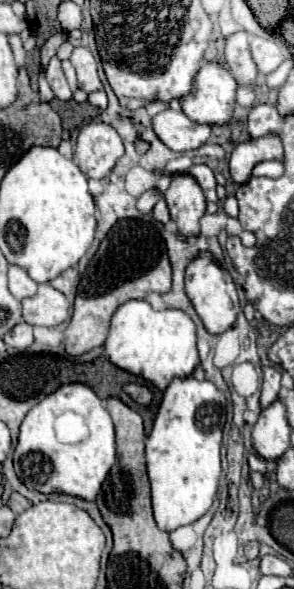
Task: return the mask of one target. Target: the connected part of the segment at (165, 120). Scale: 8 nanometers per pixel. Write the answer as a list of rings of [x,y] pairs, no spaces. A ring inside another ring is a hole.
[[[162,111],[152,117],[160,141],[172,151],[192,151],[204,145],[212,133],[210,125],[190,121],[182,111]]]

